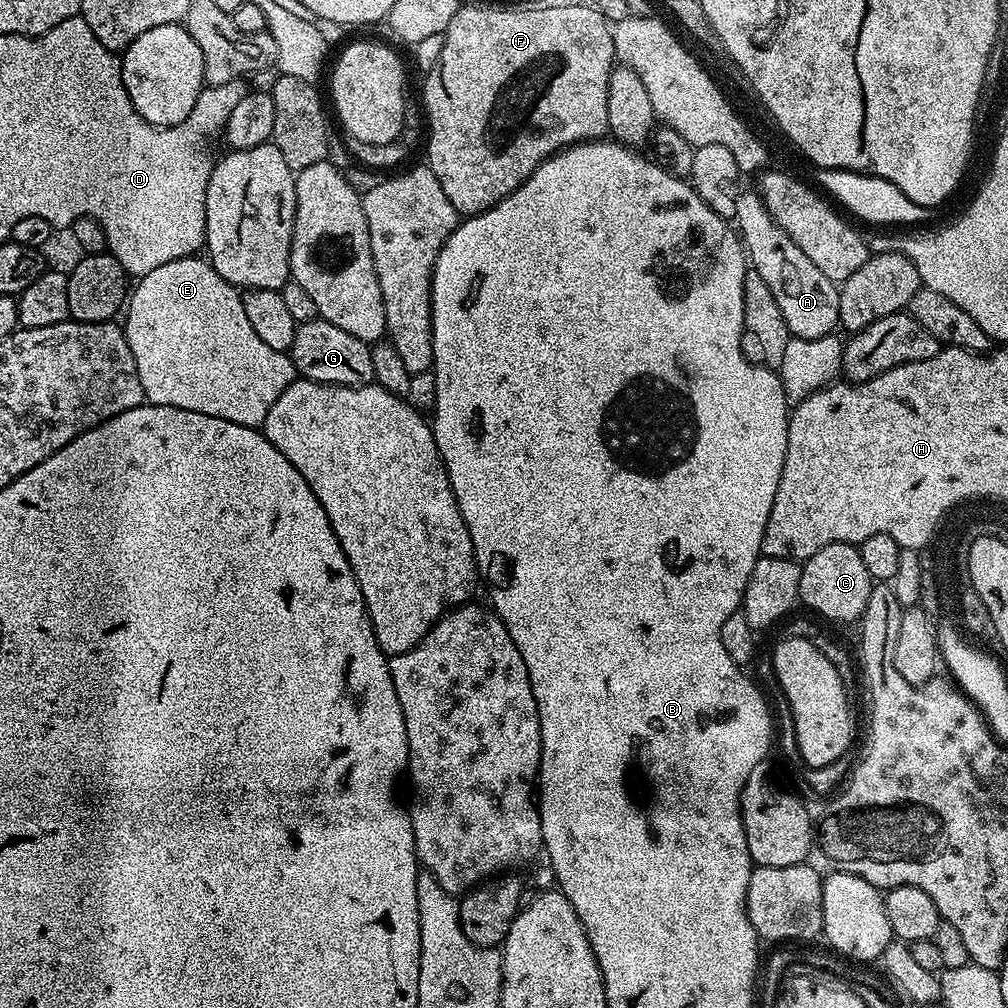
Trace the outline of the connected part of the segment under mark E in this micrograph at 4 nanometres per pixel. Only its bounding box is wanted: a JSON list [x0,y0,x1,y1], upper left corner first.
[123,255,298,428]

